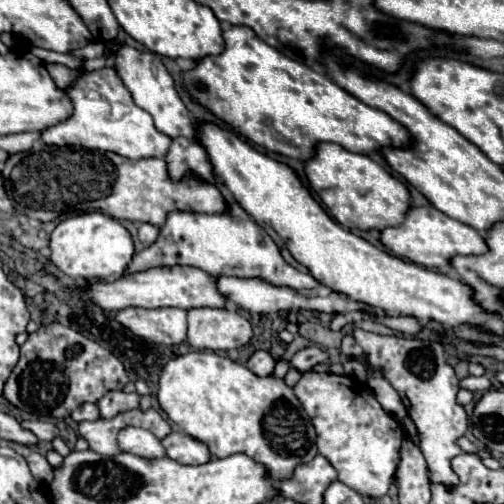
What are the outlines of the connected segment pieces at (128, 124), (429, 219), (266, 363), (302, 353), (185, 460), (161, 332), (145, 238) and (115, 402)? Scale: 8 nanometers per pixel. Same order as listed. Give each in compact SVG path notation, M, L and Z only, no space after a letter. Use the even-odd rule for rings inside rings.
M101 68L101 70L91 70L83 72L71 86L67 86L67 96L73 104L73 114L43 130L43 142L53 144L53 146L83 146L89 150L107 150L115 152L119 156L137 160L137 158L149 158L149 156L159 156L163 158L171 146L171 138L157 132L153 126L153 118L149 112L141 110L139 106L133 104L131 94L125 90L123 82L117 78L113 68ZM89 92L97 92L99 98L89 98ZM121 102L129 108L127 114L123 114L119 120L109 120L111 104Z
M433 206L409 208L403 224L379 230L379 240L387 250L393 252L393 256L405 258L429 270L447 266L453 254L483 254L485 252L485 242L481 242L481 232L443 214L441 210Z
M257 350L249 362L247 362L249 370L253 370L257 376L269 376L273 374L273 368L275 368L275 360L269 352L263 352L263 350Z
M309 346L305 350L299 350L293 358L291 358L291 366L297 368L299 372L307 372L311 370L315 364L321 364L321 362L329 362L329 354L319 348L319 346Z
M171 432L161 440L161 444L165 446L167 456L181 464L205 464L211 460L207 444L183 432Z
M125 308L115 318L149 342L177 346L187 340L187 312L181 308Z
M143 222L141 226L139 226L139 240L143 242L143 246L151 246L153 244L153 238L157 238L157 226L153 226L153 224L147 224L147 222Z
M111 390L97 402L97 406L101 410L101 418L115 418L119 412L137 408L139 394L125 394L123 390Z

